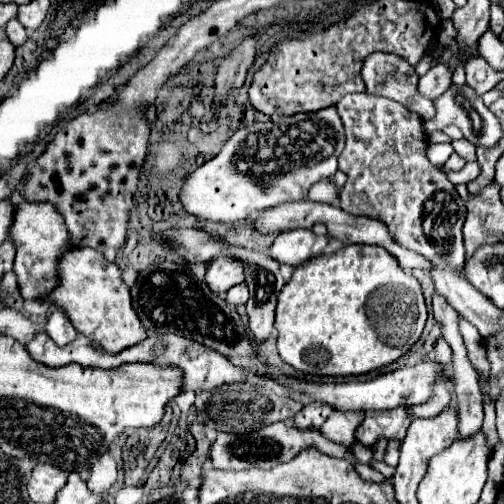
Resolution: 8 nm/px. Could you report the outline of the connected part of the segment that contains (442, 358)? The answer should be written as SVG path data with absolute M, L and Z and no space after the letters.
M439 338L428 358L442 364L451 364L453 360L452 350L443 338Z

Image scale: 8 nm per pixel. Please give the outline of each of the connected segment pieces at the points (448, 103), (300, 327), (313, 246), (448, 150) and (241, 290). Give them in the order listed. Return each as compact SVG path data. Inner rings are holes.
M452 84L448 88L448 92L444 92L444 96L440 96L438 100L434 100L436 104L436 116L432 120L424 122L424 132L426 136L430 136L434 130L442 130L446 126L458 126L464 134L464 138L468 142L472 142L474 146L484 146L484 148L492 148L498 144L498 140L502 138L502 130L500 130L500 120L484 106L482 98L468 86L456 86Z
M352 246L352 248L340 248L334 254L324 254L318 258L312 258L310 262L302 264L300 268L296 268L296 272L292 274L292 280L282 288L280 296L278 296L278 308L276 308L276 330L278 330L278 352L282 356L282 360L290 366L294 366L296 370L302 370L306 374L318 374L318 376L354 376L354 374L368 374L372 370L378 370L382 366L388 366L392 362L396 362L402 354L406 354L420 338L424 324L426 324L426 304L424 304L424 296L420 290L418 280L412 274L406 274L398 264L394 256L388 256L388 252L384 252L384 248L368 248L368 246Z
M298 228L280 232L270 246L270 256L280 264L300 266L302 262L310 260L310 254L322 254L326 246L328 236L316 236L312 230Z
M428 144L428 152L426 152L426 158L432 162L432 164L444 164L448 160L448 156L452 154L452 146L450 144Z
M238 284L238 286L230 288L228 294L226 294L226 300L228 300L230 304L234 304L234 306L244 304L244 302L248 300L248 288L246 288L246 284Z

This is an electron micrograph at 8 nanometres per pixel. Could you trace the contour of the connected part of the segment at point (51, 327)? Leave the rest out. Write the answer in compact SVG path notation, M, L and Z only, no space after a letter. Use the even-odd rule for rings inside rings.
M54 310L50 314L46 332L48 332L48 336L52 336L52 340L56 340L56 344L68 344L68 342L76 340L76 336L78 336L76 328L72 326L72 322L68 320L68 316L62 310Z

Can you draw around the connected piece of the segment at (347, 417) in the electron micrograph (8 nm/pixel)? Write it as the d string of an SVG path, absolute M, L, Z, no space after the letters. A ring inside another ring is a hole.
M334 410L332 414L328 416L328 420L322 424L320 432L322 432L328 440L334 440L334 442L344 444L344 446L352 446L354 430L358 428L358 424L363 421L364 417L364 411Z

